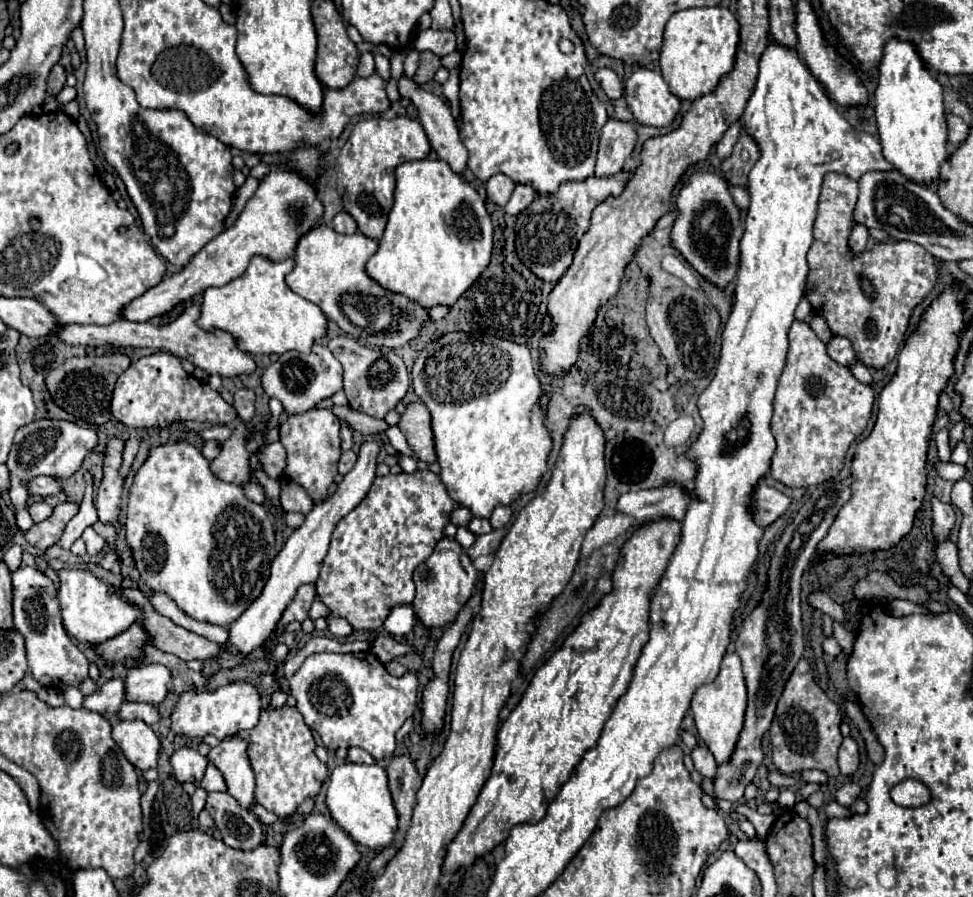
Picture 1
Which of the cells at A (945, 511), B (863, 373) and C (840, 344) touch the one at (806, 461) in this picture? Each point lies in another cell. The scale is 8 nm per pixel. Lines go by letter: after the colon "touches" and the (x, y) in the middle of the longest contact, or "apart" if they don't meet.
A: apart
B: touches (857, 378)
C: touches (834, 359)

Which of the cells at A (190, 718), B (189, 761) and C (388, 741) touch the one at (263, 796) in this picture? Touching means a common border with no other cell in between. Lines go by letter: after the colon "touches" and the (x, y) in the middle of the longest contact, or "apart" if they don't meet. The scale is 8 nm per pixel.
A: touches (254, 725)
B: apart
C: touches (302, 716)

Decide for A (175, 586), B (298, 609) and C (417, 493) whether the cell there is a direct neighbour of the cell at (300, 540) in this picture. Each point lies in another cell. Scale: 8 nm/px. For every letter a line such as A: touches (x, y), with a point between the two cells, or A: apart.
A: touches (261, 590)
B: touches (291, 601)
C: touches (335, 528)

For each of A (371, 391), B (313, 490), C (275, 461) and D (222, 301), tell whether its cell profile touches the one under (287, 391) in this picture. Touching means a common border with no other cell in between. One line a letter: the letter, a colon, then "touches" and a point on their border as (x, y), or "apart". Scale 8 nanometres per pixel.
A: touches (339, 362)
B: touches (301, 413)
C: apart
D: touches (301, 351)

